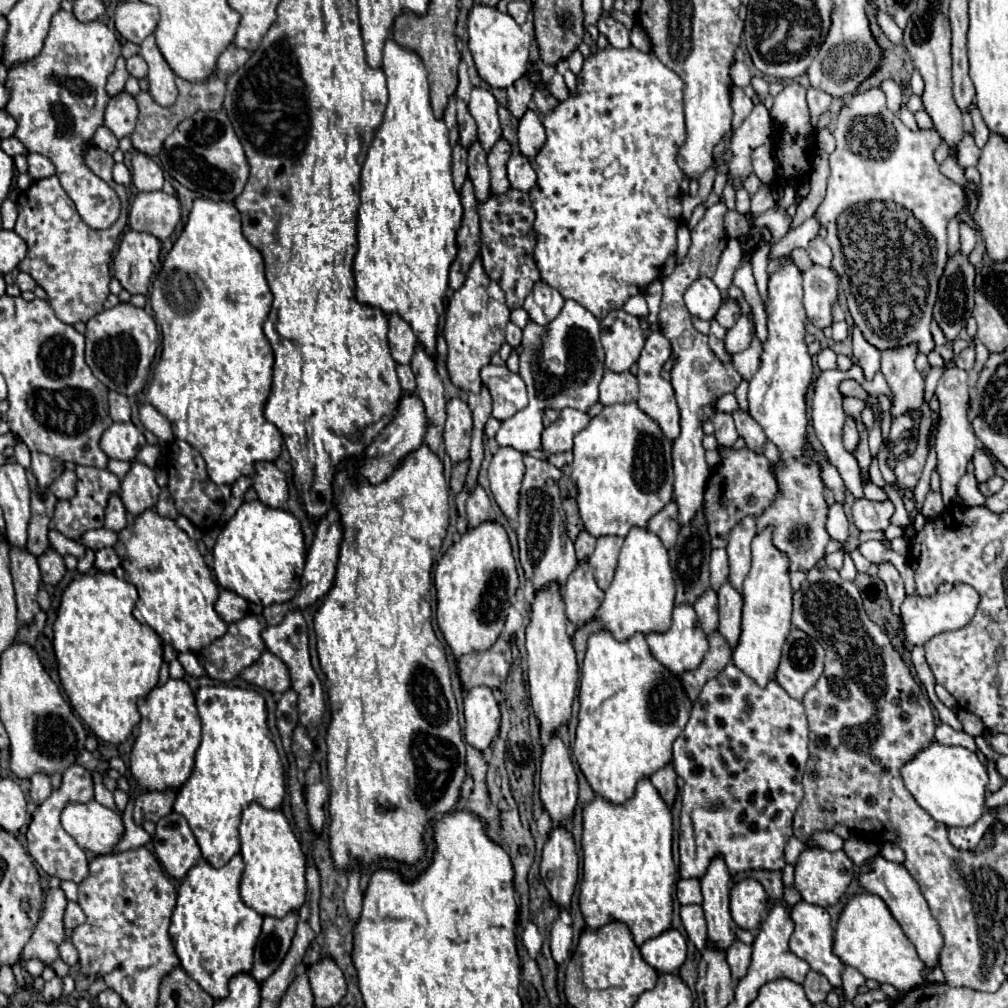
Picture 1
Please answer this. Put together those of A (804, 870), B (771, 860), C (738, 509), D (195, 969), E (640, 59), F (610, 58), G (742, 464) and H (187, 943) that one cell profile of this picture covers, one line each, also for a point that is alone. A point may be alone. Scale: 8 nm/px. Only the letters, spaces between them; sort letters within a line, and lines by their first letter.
A
B
C G
D H
E F

